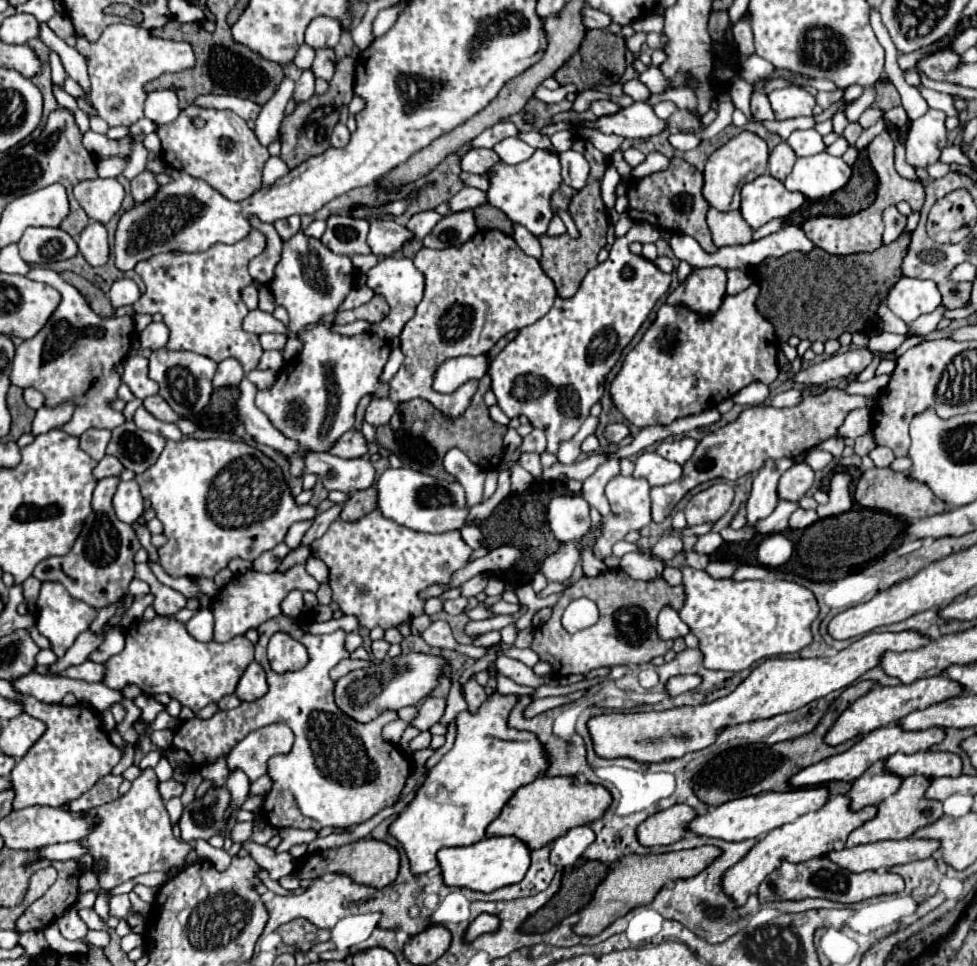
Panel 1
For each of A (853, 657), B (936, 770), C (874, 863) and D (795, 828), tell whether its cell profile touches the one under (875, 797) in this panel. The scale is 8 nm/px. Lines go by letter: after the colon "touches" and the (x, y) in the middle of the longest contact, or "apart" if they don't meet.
A: apart
B: touches (892, 771)
C: apart
D: touches (859, 809)

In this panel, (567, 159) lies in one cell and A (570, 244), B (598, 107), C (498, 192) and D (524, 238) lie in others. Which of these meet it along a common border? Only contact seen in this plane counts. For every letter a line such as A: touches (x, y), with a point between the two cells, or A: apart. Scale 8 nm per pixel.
A: touches (588, 165)
B: apart
C: touches (560, 167)
D: apart

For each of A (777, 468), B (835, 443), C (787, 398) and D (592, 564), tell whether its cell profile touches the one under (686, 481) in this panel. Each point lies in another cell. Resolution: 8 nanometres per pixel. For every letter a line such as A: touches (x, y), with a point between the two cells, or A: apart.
A: touches (775, 459)
B: touches (826, 439)
C: touches (786, 407)
D: apart

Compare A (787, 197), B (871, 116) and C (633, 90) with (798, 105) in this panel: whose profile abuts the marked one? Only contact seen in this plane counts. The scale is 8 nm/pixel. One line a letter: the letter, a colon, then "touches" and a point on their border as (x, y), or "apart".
A: apart
B: apart
C: apart

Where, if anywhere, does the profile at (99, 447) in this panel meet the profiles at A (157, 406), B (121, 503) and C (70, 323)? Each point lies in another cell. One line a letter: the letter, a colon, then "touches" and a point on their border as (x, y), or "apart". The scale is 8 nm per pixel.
A: apart
B: apart
C: touches (95, 428)

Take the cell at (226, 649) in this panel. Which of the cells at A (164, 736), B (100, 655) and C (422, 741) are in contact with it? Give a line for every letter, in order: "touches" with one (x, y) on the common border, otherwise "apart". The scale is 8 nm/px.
A: apart
B: touches (121, 651)
C: apart

